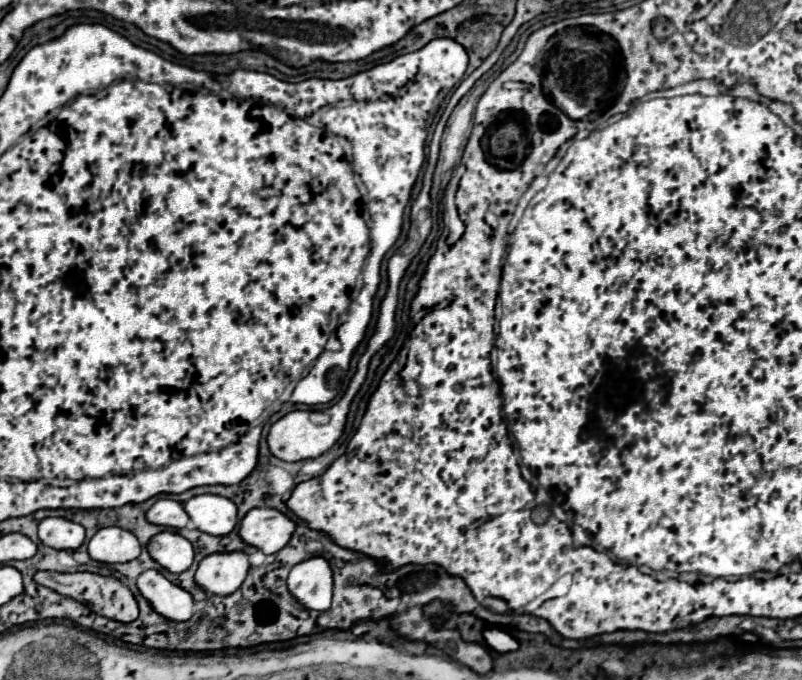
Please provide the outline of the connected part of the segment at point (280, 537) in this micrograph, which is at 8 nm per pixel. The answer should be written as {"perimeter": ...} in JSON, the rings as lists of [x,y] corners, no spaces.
{"perimeter":[[[259,507],[243,517],[239,535],[245,543],[269,555],[283,549],[293,537],[293,531],[295,523],[285,513],[271,507]]]}

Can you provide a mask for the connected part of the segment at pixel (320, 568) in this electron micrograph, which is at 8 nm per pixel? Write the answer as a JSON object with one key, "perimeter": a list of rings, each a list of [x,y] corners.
{"perimeter":[[[317,555],[297,563],[287,577],[287,587],[303,607],[315,611],[329,609],[333,589],[333,571],[329,561]]]}

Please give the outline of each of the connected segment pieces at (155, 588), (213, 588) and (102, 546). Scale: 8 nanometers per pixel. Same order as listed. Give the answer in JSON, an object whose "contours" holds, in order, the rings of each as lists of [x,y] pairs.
{"contours":[[[[149,569],[139,575],[137,589],[151,603],[151,607],[171,621],[185,621],[193,615],[193,595],[183,587],[171,583],[163,573]]],[[[243,551],[217,553],[201,559],[195,581],[213,595],[231,595],[241,587],[249,573],[249,555]]],[[[103,527],[89,541],[91,559],[101,563],[127,563],[139,557],[139,553],[141,553],[141,545],[137,543],[137,537],[131,531],[121,531],[121,527]]]]}

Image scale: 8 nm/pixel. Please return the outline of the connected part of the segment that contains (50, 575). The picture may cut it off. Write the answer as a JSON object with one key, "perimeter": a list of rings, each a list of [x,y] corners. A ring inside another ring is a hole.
{"perimeter":[[[37,571],[33,575],[35,583],[43,585],[43,587],[49,587],[65,597],[71,597],[71,599],[77,599],[79,603],[87,605],[93,613],[97,615],[103,615],[103,617],[109,617],[109,619],[115,619],[115,621],[121,621],[121,623],[131,623],[139,617],[139,607],[137,607],[137,601],[133,597],[133,593],[129,591],[129,587],[115,579],[115,577],[103,577],[103,575],[97,575],[97,573],[57,573],[57,571]]]}

